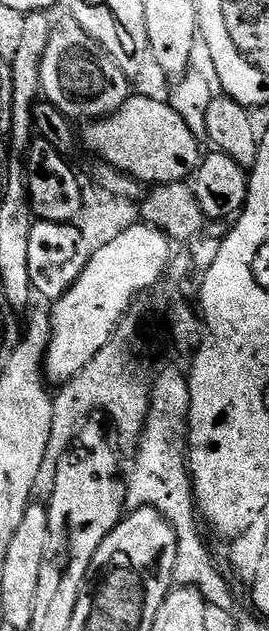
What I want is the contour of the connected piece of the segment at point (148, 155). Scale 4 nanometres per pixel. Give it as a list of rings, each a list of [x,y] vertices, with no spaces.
[[[135,93],[107,118],[91,121],[86,131],[81,131],[81,145],[86,145],[98,160],[129,174],[142,184],[169,182],[185,183],[198,169],[199,139],[189,130],[184,120],[170,106],[169,101],[145,98]]]

